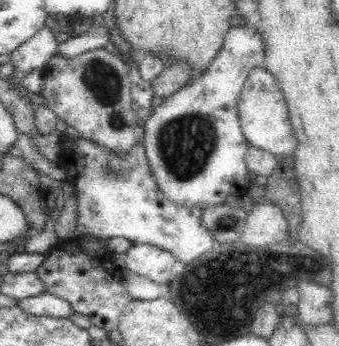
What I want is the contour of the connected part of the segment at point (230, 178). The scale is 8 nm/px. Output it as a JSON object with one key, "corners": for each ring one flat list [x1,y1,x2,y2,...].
{"corners":[[243,26,237,28,231,28,227,35,224,36,223,44,218,50,216,57,209,63,209,66,197,75,194,75,190,81,185,86,179,87,177,92,170,94,168,97,161,99,156,102,151,113,151,116,145,120,145,126,143,126,144,136,143,143,145,147,145,155,147,155,147,161,149,162,151,171,155,175,155,183,157,187,165,193,165,197,171,200,171,203,176,205,189,205,191,207,201,207,201,210,207,208,208,206,213,206,216,204,223,204,227,200,227,196,230,194,236,195,241,192,241,190,249,190,253,184,252,176,247,169,245,163,245,153,249,143,245,139,245,135,242,133,242,128,240,125,240,120,238,117,237,99,241,94,245,79,249,74,249,71,255,67,261,67,264,64,264,42,262,41,261,35,251,31]]}

